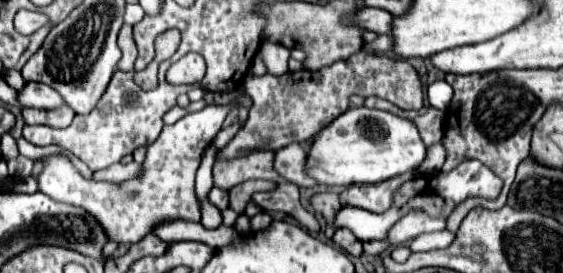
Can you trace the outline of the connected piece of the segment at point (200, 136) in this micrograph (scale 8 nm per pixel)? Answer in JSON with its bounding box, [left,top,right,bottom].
[39,90,251,244]

